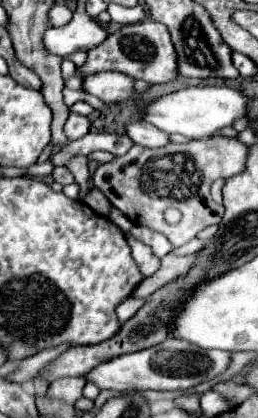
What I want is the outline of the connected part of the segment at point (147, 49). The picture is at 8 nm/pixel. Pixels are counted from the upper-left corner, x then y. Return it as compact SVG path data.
M153 20L123 26L121 30L113 32L105 42L91 48L87 54L89 58L85 66L77 68L77 76L95 74L103 70L117 70L131 78L141 78L149 84L163 84L177 78L177 62L175 62L175 50L171 44L169 30L167 26Z

